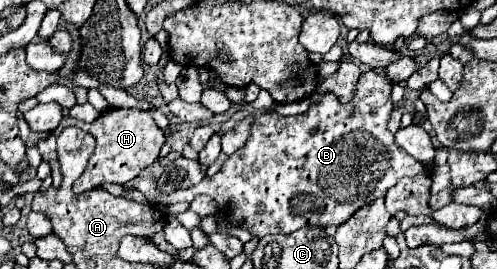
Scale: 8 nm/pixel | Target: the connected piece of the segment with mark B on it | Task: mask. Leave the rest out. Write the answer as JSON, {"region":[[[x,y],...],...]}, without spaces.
{"region":[[[370,70],[362,74],[350,104],[342,104],[332,92],[328,92],[320,104],[312,104],[308,112],[300,116],[280,116],[278,112],[260,114],[254,118],[252,134],[246,146],[228,156],[218,174],[204,178],[194,188],[178,190],[174,196],[188,198],[208,194],[217,202],[220,210],[226,209],[230,212],[230,218],[242,220],[244,228],[258,238],[266,234],[292,234],[302,226],[340,226],[360,206],[366,206],[376,198],[384,198],[400,178],[428,170],[422,162],[408,156],[386,128],[394,108],[390,92],[390,78]]]}

